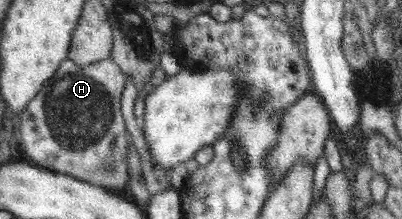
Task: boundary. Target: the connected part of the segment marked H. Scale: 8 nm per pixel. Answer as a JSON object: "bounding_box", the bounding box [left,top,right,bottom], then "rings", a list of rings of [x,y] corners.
{"bounding_box":[19,59,129,192],"rings":[[[67,59],[20,112],[19,132],[29,162],[118,192],[129,180],[122,92],[126,76],[114,60],[79,65]]]}

